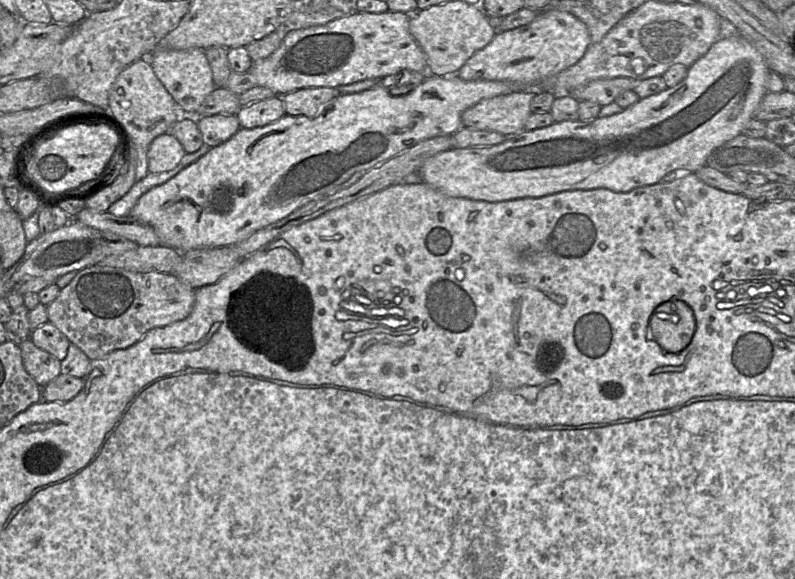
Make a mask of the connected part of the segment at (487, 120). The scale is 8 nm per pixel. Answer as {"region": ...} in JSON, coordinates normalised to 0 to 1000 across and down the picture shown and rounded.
{"region":[[[655,155],[643,162],[608,171],[585,190],[581,197],[581,216],[599,225],[615,225],[643,237],[660,225],[660,212],[668,199],[668,174],[675,155]]]}

